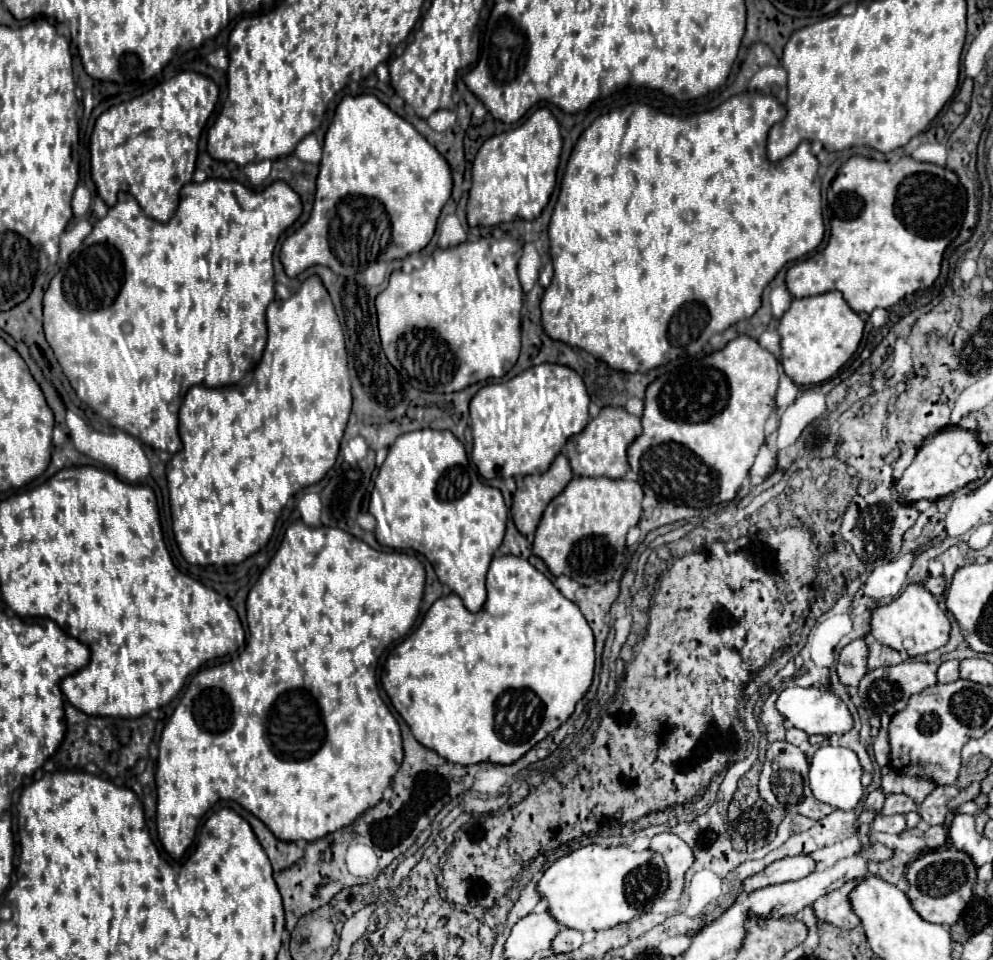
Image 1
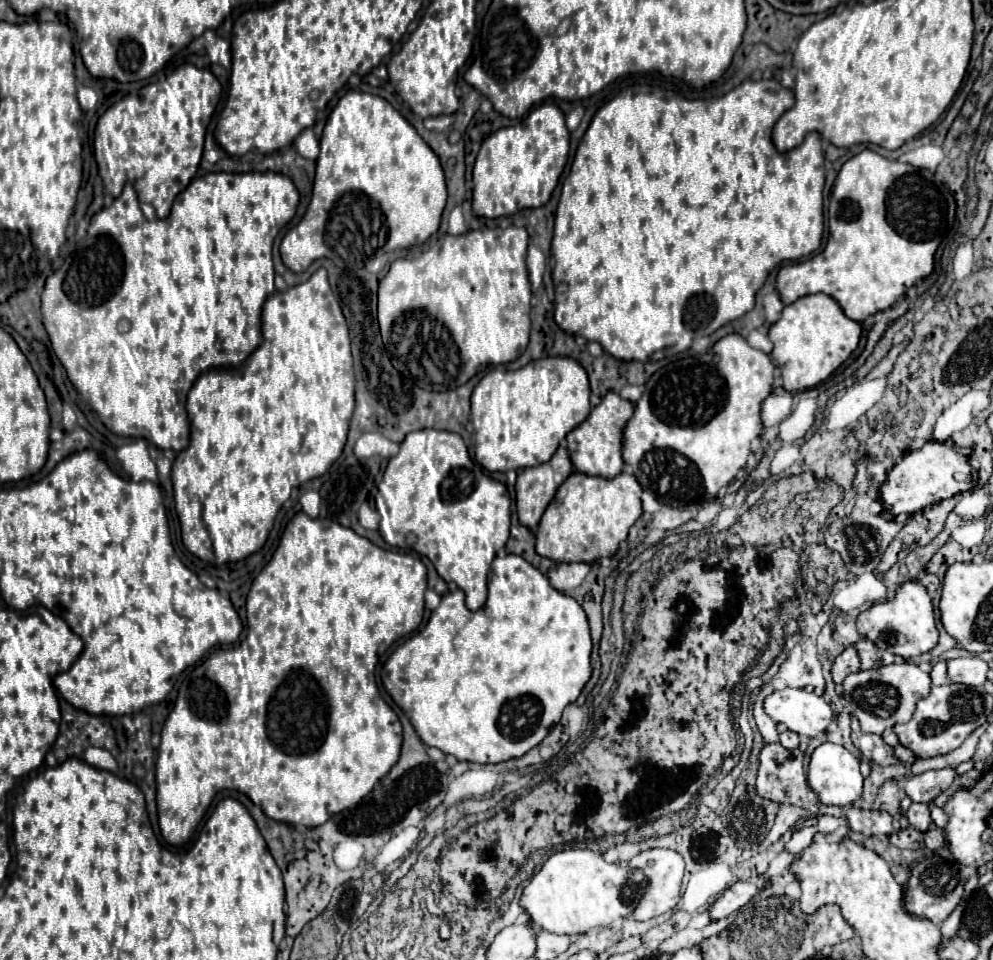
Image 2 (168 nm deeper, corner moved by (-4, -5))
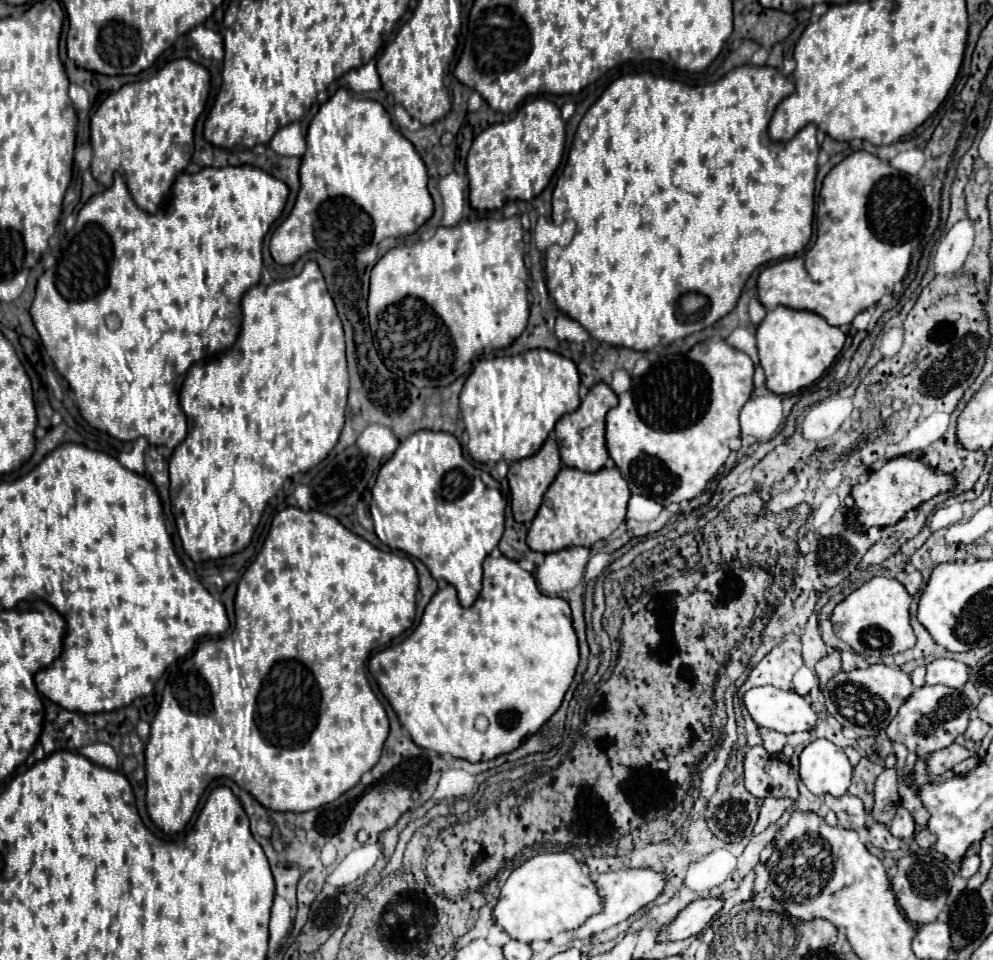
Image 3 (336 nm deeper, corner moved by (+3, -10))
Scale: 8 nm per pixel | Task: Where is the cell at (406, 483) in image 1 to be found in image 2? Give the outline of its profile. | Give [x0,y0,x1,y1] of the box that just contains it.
[375,429,511,611]

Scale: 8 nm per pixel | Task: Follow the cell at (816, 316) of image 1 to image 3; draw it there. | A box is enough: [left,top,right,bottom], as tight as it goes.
[756,306,846,396]

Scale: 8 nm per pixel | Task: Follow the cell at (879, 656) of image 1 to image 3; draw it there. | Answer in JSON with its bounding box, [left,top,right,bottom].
[842,650,870,672]

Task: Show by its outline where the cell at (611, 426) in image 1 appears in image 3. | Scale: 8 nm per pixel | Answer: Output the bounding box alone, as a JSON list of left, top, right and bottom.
[554,382,618,472]

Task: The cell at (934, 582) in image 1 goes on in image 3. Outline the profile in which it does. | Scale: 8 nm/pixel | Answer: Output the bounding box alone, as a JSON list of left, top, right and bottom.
[902,572,922,594]

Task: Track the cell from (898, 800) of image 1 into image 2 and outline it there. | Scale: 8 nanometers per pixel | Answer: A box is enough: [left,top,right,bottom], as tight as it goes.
[905,767,955,803]

